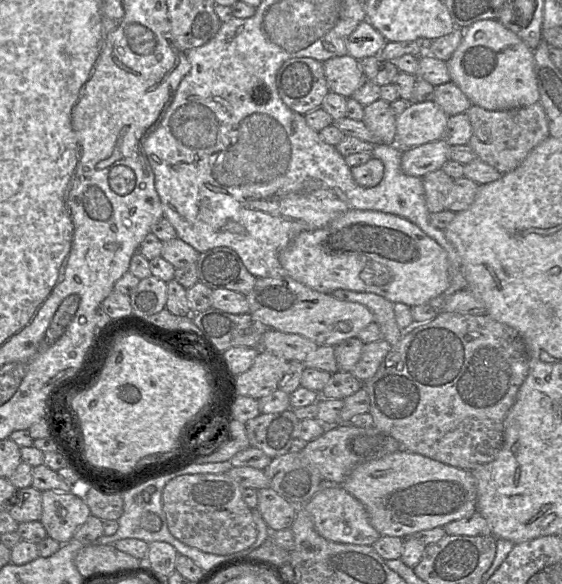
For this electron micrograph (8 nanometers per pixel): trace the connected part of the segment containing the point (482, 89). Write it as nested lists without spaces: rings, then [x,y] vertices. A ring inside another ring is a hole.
[[[497,19],[477,21],[465,28],[459,46],[446,63],[451,81],[463,91],[472,105],[495,111],[539,102],[533,50]]]

